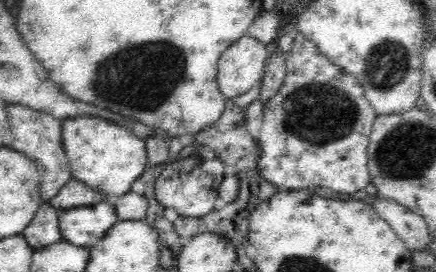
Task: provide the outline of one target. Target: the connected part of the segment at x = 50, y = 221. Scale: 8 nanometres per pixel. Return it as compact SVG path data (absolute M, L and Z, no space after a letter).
M42 203L36 218L24 230L24 238L34 251L56 244L62 240L59 229L59 213L52 205Z

